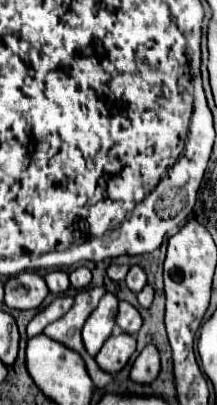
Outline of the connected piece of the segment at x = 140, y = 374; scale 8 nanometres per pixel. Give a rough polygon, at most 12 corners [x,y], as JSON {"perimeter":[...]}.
{"perimeter":[[147,345],[131,367],[131,381],[149,385],[157,379],[159,353]]}

